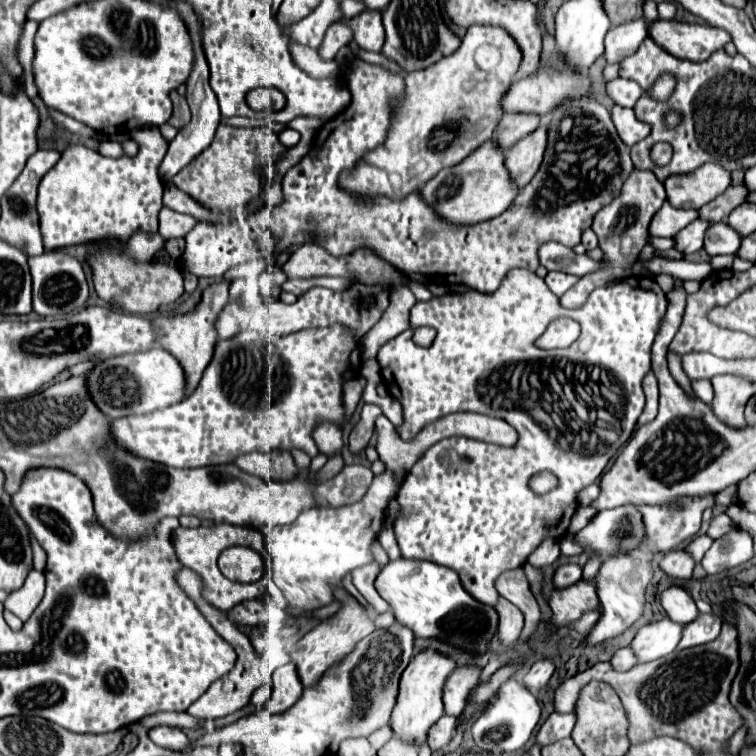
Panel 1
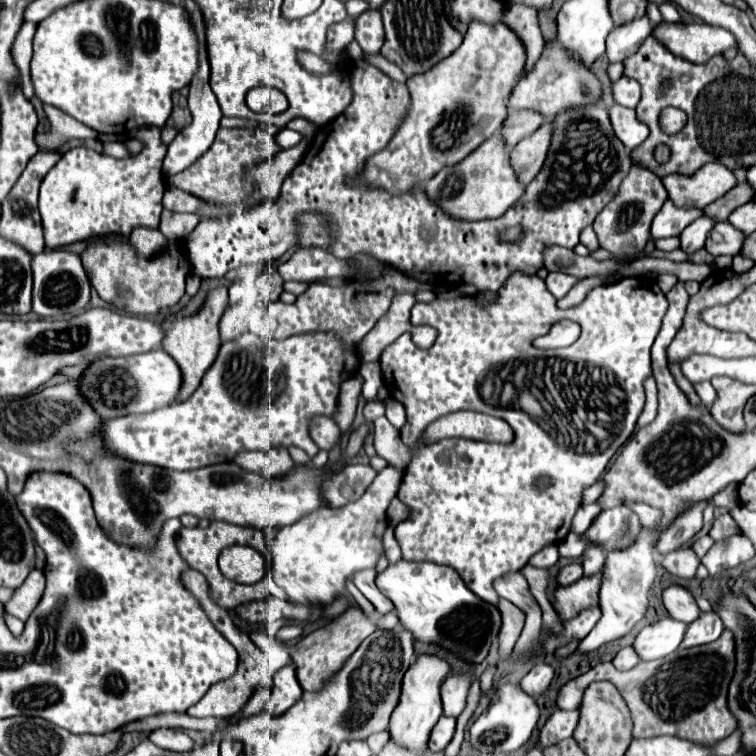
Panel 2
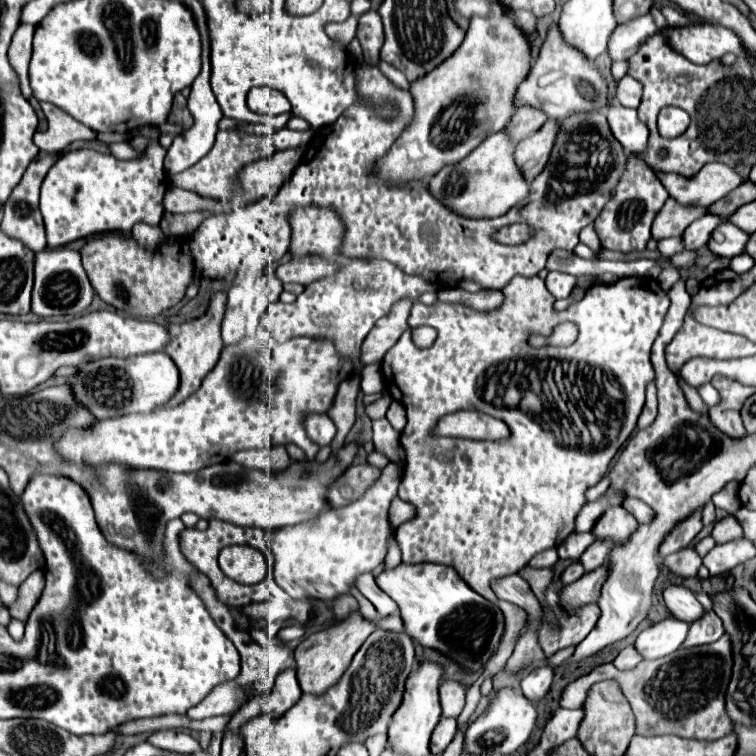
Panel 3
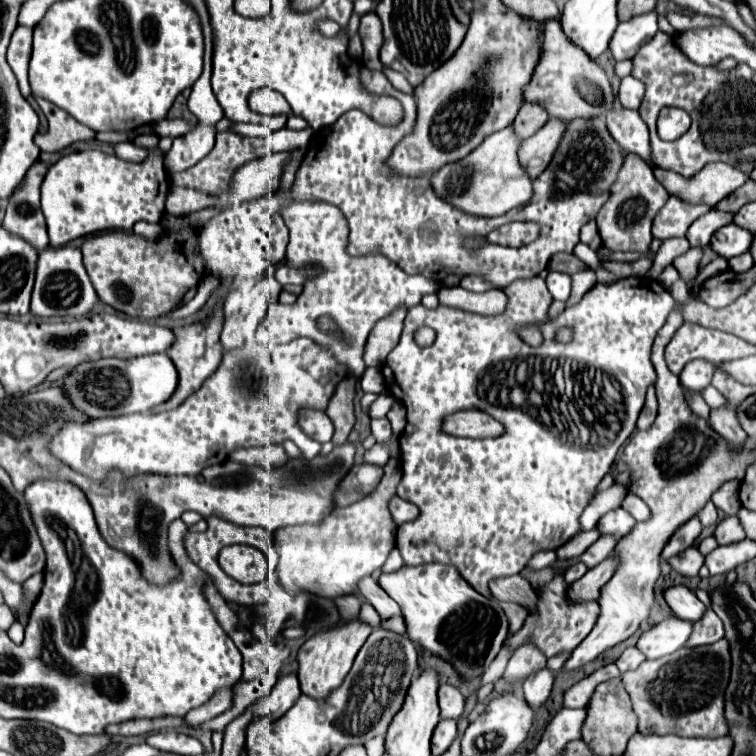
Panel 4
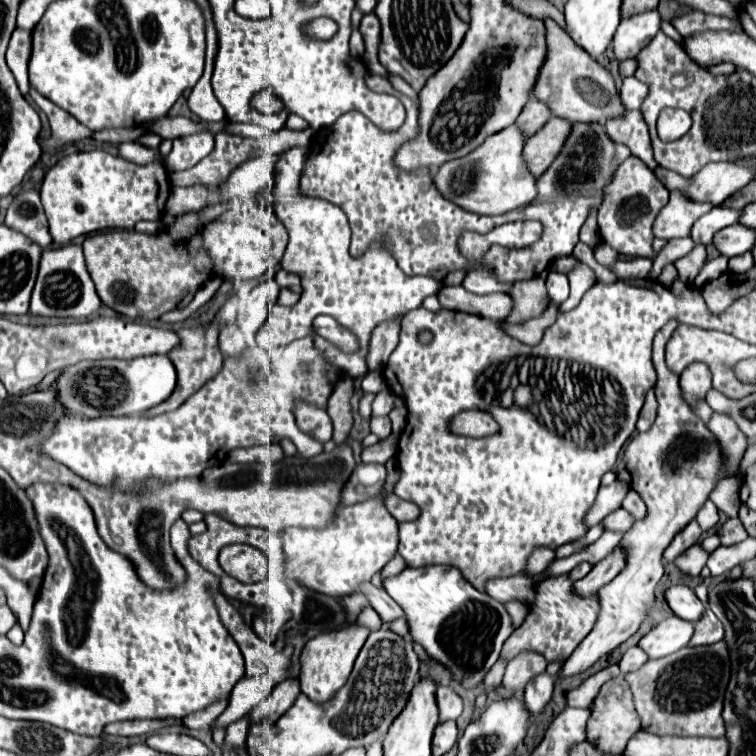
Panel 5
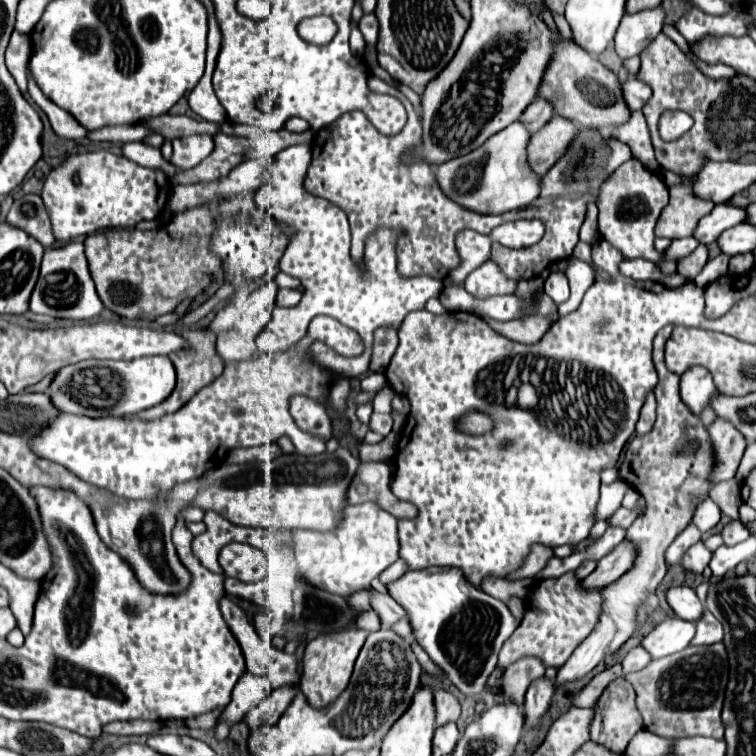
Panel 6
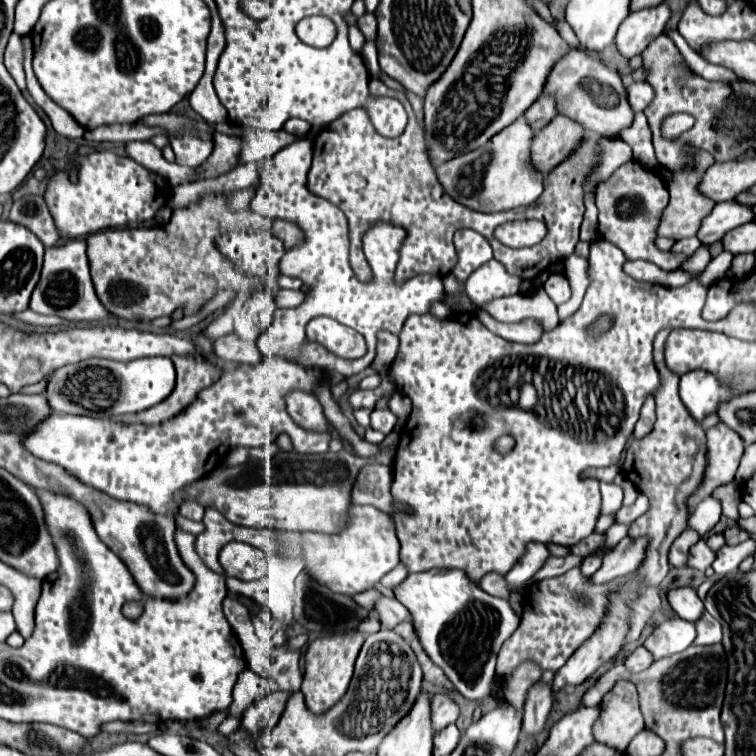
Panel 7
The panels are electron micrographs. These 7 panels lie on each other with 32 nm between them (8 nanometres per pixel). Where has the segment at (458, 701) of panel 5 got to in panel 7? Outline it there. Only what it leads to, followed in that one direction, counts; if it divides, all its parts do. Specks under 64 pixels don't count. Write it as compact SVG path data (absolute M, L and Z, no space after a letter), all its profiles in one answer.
M436 694L430 700L430 708L432 708L432 730L434 730L434 734L444 730L448 724L454 724L458 718L458 706L454 704L454 700L450 696Z

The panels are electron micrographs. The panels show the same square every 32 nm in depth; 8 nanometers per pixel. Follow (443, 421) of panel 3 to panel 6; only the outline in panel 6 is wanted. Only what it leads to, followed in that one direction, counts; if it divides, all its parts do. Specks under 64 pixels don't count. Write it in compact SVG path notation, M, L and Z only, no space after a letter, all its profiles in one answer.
M470 412L468 416L462 416L462 418L460 418L457 426L458 429L463 432L480 434L480 432L488 432L488 428L492 428L492 422L488 420L488 416L484 416L484 414L480 414L480 412Z

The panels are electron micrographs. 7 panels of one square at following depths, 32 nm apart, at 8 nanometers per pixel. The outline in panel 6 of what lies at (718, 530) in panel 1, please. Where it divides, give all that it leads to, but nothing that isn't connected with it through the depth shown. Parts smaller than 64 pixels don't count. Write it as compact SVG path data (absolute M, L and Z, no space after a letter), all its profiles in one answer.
M740 520L730 522L730 524L722 530L722 538L724 538L724 544L726 544L726 546L734 546L734 544L746 540L748 536L750 536L750 532L742 526Z

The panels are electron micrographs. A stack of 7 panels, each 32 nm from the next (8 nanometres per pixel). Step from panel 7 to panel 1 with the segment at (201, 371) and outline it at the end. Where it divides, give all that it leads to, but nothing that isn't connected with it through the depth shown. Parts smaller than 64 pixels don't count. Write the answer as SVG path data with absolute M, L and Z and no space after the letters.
M220 282L220 284L204 290L202 302L196 306L194 312L184 314L184 316L172 316L172 318L162 316L162 318L156 318L152 322L152 324L156 324L156 330L160 330L160 346L164 350L168 350L172 356L176 356L176 360L180 362L180 366L186 374L186 396L196 390L204 370L212 362L214 348L218 342L218 334L216 334L214 324L216 324L216 318L226 304L228 304L228 284Z

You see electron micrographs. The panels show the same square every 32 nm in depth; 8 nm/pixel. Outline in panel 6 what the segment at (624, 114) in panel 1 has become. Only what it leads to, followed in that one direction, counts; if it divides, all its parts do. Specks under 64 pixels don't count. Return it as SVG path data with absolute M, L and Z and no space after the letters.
M632 112L632 120L624 124L624 128L616 128L614 138L628 144L632 156L640 160L646 168L650 168L652 172L658 170L658 162L654 158L654 148L650 142L650 130L642 112Z

